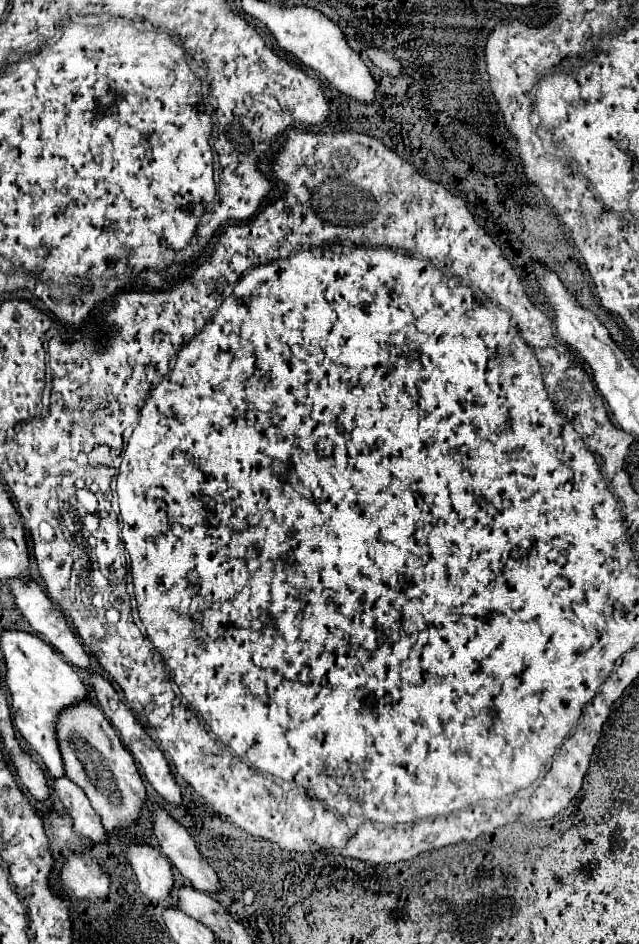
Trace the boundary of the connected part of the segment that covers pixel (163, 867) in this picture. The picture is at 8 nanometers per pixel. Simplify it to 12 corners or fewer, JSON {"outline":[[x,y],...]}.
{"outline":[[136,842],[126,858],[152,904],[170,898],[174,874],[160,850]]}

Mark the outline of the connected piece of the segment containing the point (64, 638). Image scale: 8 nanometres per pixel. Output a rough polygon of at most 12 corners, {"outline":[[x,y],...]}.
{"outline":[[8,584],[38,636],[78,668],[90,668],[66,614],[42,588]]}

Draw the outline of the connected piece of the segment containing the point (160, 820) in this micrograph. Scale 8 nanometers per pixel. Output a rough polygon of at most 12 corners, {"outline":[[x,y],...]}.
{"outline":[[160,806],[152,812],[162,854],[196,888],[220,894],[214,868]]}

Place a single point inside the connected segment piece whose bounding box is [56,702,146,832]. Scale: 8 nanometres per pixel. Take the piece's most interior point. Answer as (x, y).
(95, 758)

